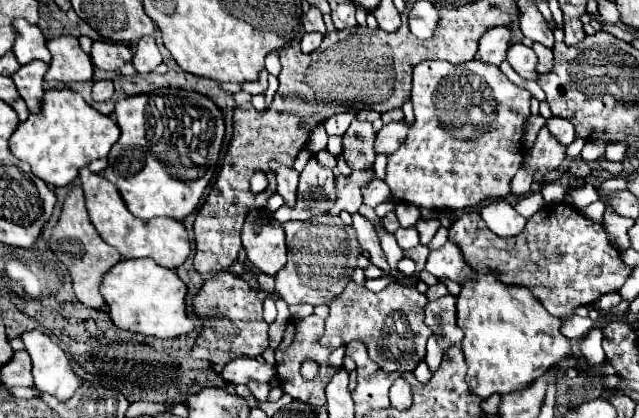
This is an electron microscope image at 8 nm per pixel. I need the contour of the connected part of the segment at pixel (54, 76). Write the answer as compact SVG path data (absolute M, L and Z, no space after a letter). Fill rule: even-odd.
M54 37L46 41L48 51L52 53L52 61L44 75L44 81L90 81L94 73L94 65L90 55L86 55L76 37Z

